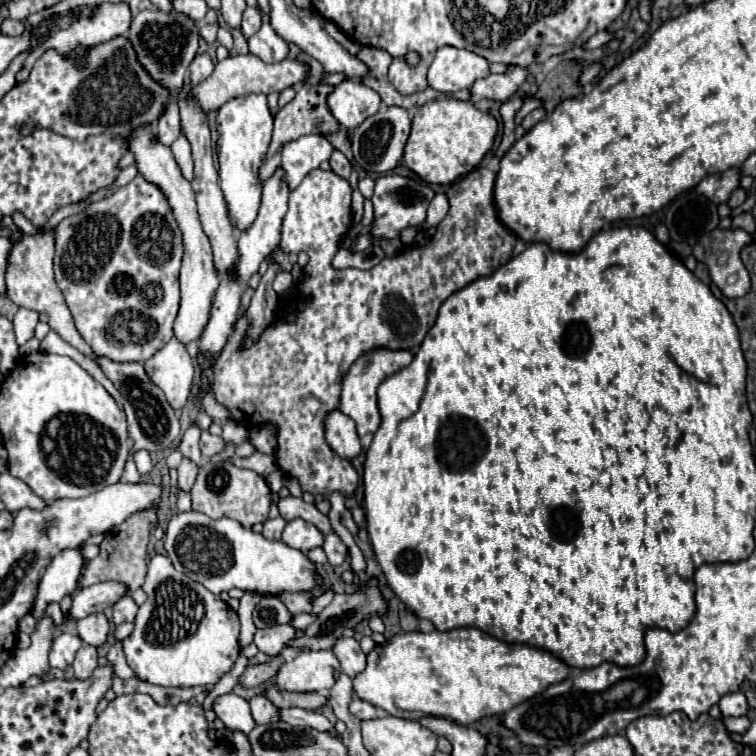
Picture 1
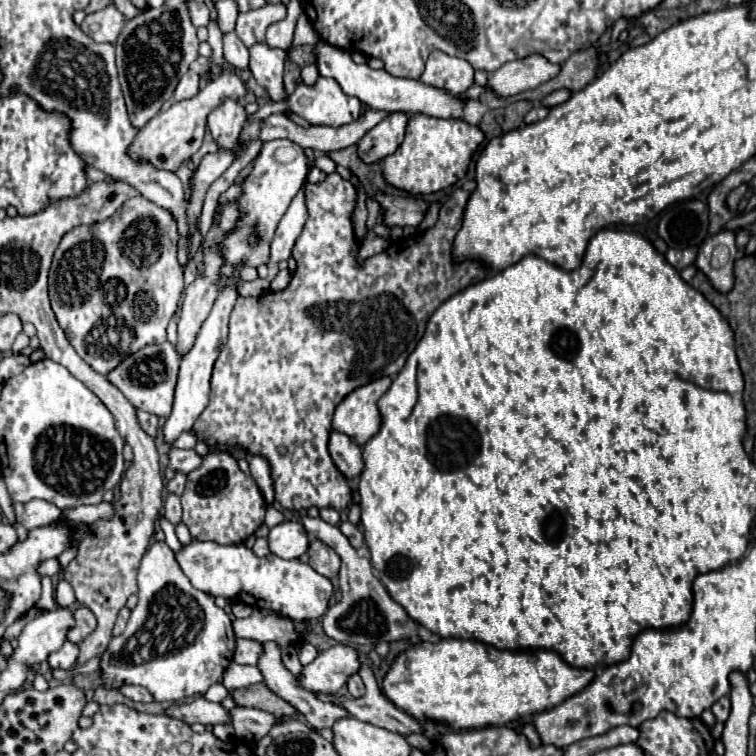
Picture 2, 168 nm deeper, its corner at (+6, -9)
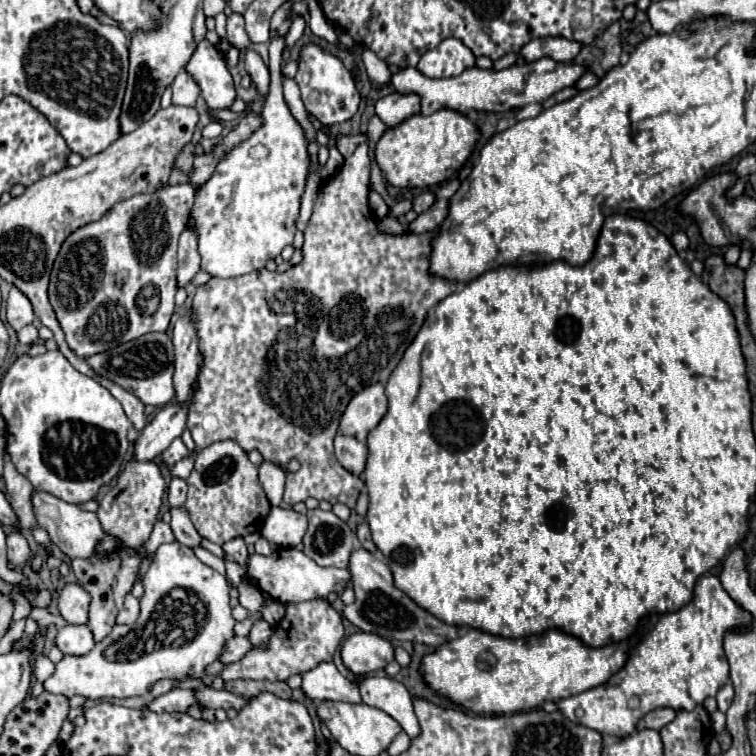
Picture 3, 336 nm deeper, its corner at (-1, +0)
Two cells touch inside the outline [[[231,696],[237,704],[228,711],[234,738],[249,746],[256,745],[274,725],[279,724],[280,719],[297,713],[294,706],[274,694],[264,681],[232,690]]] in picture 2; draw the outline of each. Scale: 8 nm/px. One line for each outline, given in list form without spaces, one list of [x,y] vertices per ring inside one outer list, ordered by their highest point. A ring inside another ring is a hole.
[[[264,681],[246,686],[246,688],[232,690],[231,696],[238,706],[270,712],[274,716],[279,716],[280,719],[290,718],[297,713],[294,706],[274,694]]]
[[[234,706],[228,711],[235,739],[243,740],[245,744],[254,746],[264,738],[274,725],[279,724],[279,716],[256,708]]]

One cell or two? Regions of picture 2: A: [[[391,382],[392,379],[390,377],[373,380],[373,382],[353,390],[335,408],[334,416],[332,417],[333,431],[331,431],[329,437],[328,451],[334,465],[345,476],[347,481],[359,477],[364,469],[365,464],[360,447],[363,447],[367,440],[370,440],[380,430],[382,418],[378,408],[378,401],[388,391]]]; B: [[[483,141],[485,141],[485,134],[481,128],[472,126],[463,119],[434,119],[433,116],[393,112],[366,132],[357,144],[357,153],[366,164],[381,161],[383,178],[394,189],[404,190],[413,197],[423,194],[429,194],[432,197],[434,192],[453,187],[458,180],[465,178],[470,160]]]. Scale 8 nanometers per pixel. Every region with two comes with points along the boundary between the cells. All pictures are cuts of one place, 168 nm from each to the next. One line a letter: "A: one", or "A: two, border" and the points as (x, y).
A: two, border (333, 431), (340, 431), (347, 435), (359, 447)
B: two, border (409, 115), (401, 141), (395, 150), (381, 161)

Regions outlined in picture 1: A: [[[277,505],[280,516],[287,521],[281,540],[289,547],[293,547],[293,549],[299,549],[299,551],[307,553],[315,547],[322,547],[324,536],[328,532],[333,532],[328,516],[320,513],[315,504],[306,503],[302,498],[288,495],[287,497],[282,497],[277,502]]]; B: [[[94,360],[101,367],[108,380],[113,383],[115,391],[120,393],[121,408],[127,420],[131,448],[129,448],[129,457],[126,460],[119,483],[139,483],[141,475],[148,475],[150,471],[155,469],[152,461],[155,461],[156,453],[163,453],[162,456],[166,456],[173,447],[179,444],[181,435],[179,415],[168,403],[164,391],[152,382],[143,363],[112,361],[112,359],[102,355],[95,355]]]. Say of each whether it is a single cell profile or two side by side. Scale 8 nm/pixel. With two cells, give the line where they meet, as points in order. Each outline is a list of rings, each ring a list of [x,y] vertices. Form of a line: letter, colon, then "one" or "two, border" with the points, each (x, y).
A: two, border (287, 521), (294, 518), (303, 518), (311, 522), (324, 535)
B: two, border (154, 457), (145, 449), (138, 450), (131, 457), (140, 475)

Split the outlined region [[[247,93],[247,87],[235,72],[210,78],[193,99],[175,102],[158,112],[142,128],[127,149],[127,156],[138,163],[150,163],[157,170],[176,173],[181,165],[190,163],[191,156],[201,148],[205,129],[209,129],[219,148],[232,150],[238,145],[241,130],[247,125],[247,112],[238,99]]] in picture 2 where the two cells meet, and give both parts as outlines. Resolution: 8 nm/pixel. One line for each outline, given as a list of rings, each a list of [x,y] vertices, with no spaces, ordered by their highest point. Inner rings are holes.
[[[223,72],[210,78],[193,99],[173,101],[170,107],[158,112],[145,126],[138,129],[134,140],[128,146],[127,156],[138,163],[150,163],[157,170],[176,173],[181,165],[190,163],[191,156],[201,148],[207,129],[207,116],[211,110],[217,108],[225,98],[237,101],[246,93],[247,87],[235,72]]]
[[[225,98],[207,116],[207,129],[210,130],[219,148],[232,150],[238,145],[241,130],[247,125],[245,108],[234,99]]]

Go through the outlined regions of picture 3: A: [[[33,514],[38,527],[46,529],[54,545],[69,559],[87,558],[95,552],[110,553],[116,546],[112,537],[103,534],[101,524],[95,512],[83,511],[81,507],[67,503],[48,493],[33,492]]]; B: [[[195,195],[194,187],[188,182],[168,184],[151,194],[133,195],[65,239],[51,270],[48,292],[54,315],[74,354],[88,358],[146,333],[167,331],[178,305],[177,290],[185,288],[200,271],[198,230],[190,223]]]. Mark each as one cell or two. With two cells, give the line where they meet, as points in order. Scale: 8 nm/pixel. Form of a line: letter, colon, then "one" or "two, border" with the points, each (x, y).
A: one
B: two, border (189, 223), (180, 232), (177, 241), (176, 281), (179, 288)

